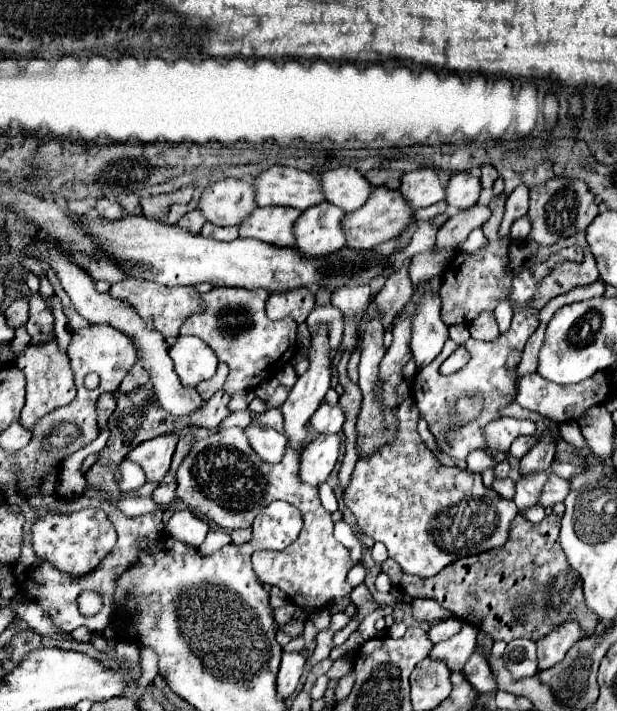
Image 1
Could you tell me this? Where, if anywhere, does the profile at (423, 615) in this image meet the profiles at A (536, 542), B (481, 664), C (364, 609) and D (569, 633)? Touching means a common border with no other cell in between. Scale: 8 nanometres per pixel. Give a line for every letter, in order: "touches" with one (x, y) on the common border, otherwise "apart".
A: touches (438, 602)
B: apart
C: apart
D: apart

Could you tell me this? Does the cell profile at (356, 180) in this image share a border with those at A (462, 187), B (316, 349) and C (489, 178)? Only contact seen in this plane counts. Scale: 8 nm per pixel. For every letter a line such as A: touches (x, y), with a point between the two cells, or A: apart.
A: apart
B: apart
C: apart

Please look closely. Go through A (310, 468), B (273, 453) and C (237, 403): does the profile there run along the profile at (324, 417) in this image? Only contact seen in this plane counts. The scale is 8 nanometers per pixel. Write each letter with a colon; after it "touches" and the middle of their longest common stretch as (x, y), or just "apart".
A: touches (328, 434)
B: apart
C: apart

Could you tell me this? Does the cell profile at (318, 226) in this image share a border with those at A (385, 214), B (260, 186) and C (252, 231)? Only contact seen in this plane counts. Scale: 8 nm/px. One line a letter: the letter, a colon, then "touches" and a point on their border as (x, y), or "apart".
A: touches (343, 230)
B: touches (312, 206)
C: touches (292, 228)

